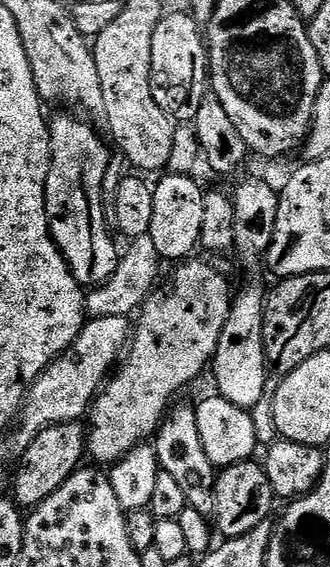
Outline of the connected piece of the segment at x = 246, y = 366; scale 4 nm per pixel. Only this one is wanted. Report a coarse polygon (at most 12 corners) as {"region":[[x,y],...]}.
{"region":[[252,178],[232,198],[244,265],[210,363],[215,393],[264,398],[265,258],[280,195]]}

